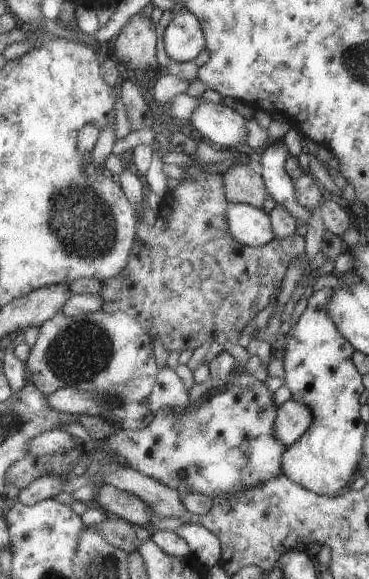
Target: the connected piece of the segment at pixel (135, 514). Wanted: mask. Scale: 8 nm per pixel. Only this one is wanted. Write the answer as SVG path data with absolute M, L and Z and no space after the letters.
M104 484L99 488L93 505L108 510L135 526L143 526L152 534L155 532L150 529L150 518L155 514L153 508L132 493Z

